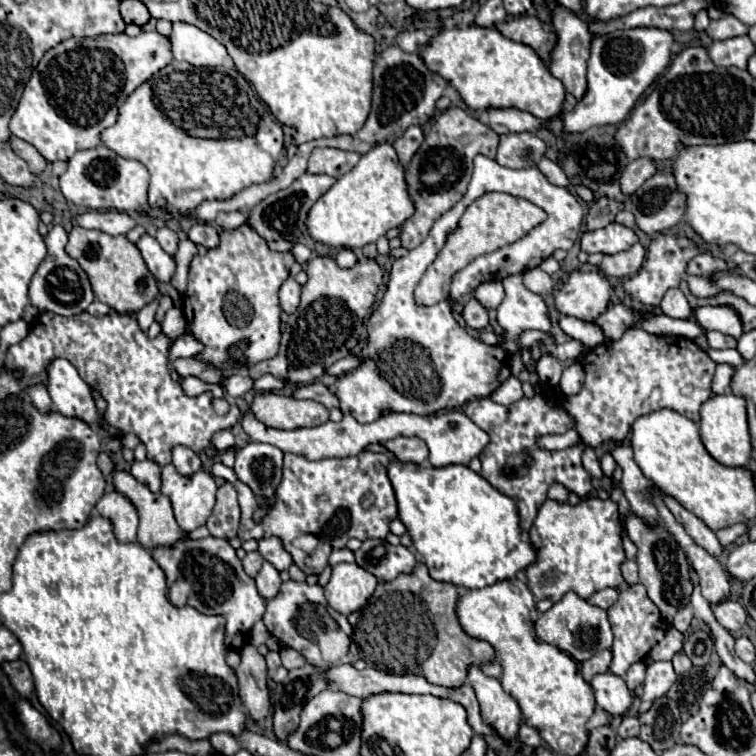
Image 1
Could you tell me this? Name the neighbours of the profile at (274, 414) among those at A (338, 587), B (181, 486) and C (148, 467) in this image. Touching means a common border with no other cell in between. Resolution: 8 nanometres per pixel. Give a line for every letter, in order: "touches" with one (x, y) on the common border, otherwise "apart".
A: apart
B: apart
C: apart

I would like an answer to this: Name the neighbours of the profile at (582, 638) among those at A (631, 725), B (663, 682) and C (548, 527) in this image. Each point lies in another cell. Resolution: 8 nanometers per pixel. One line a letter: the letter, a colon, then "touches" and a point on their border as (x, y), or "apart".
A: apart
B: apart
C: touches (573, 592)

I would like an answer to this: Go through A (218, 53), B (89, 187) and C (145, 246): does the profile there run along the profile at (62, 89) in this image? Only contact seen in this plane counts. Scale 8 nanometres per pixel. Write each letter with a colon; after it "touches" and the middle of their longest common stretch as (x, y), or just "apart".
A: touches (171, 48)
B: touches (84, 149)
C: apart

